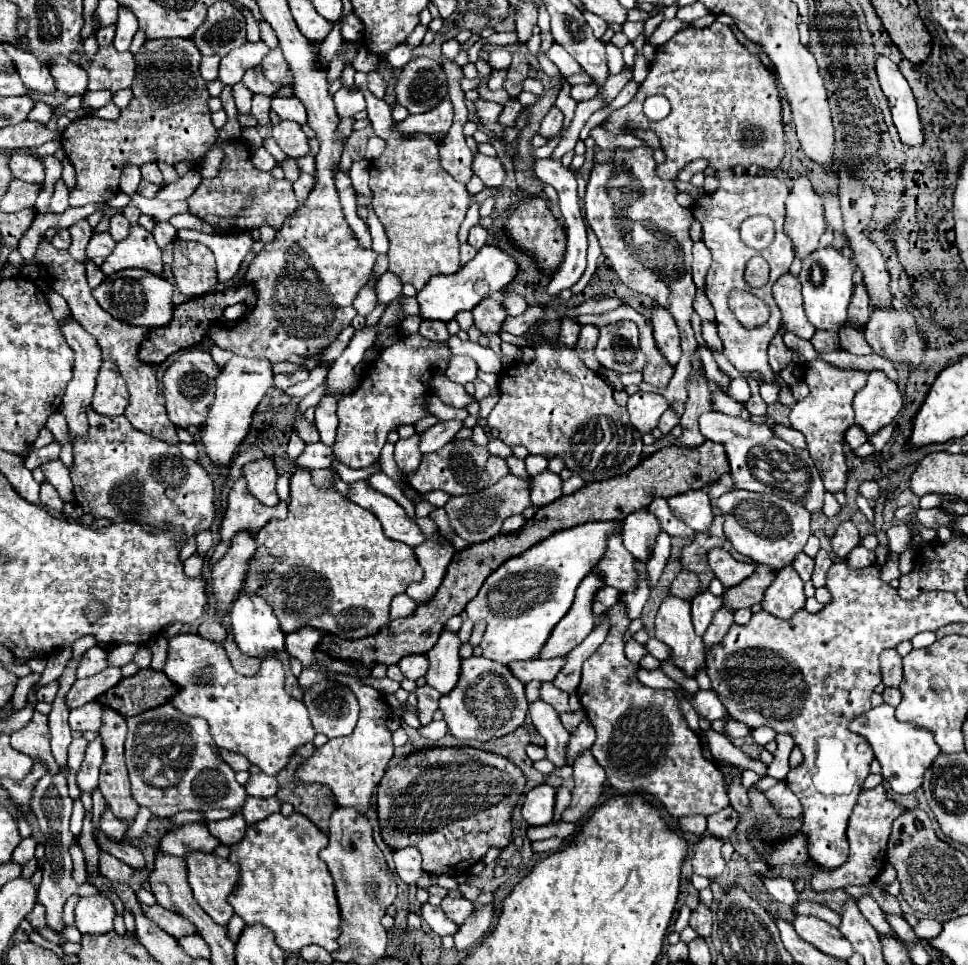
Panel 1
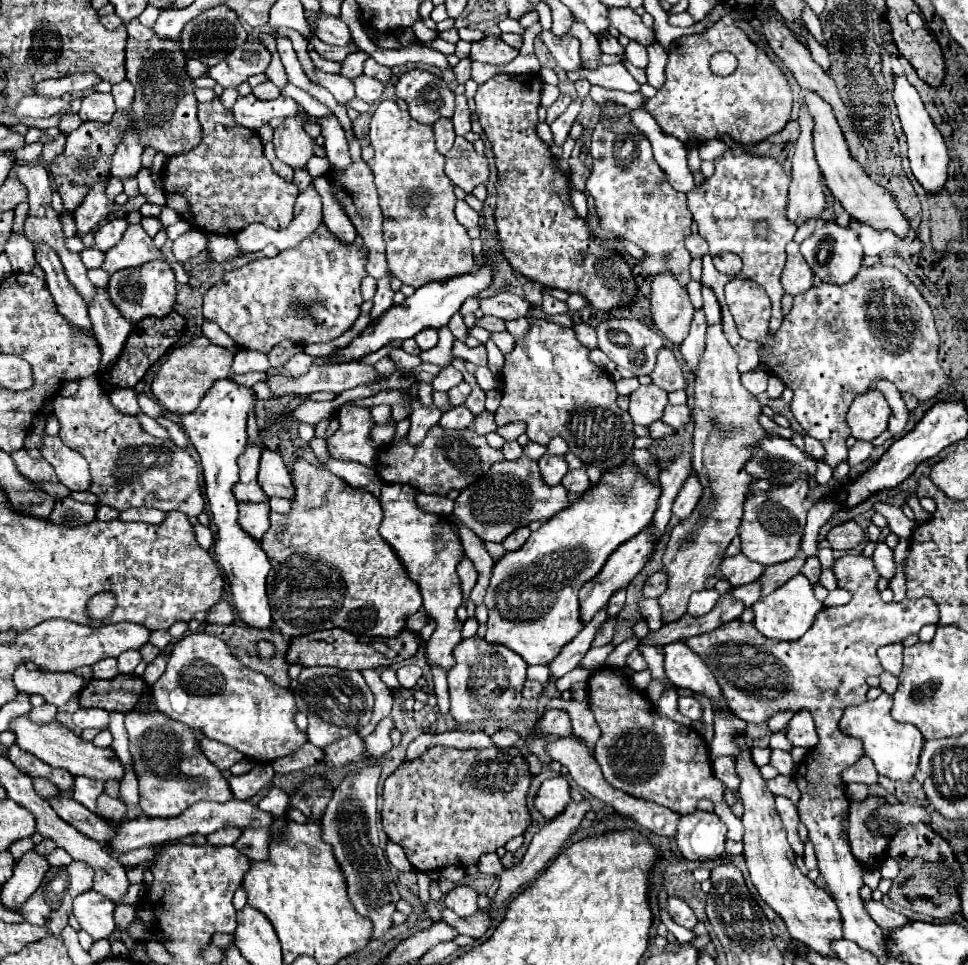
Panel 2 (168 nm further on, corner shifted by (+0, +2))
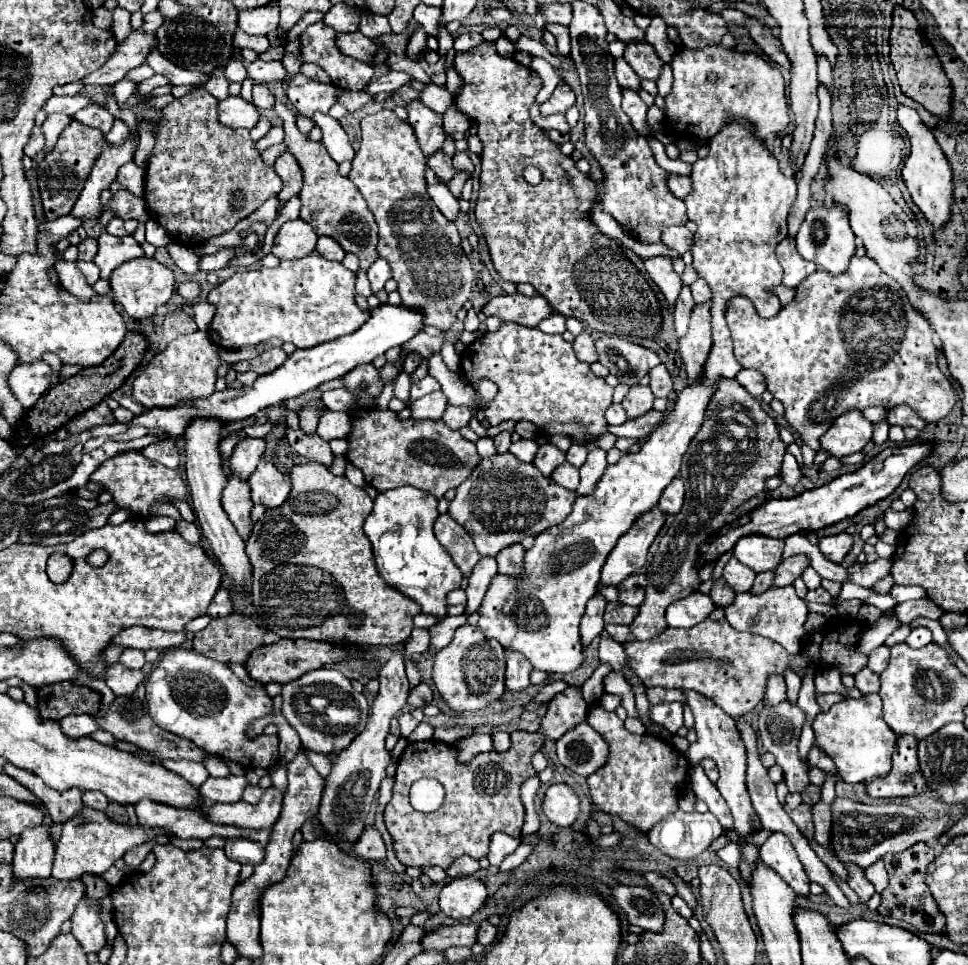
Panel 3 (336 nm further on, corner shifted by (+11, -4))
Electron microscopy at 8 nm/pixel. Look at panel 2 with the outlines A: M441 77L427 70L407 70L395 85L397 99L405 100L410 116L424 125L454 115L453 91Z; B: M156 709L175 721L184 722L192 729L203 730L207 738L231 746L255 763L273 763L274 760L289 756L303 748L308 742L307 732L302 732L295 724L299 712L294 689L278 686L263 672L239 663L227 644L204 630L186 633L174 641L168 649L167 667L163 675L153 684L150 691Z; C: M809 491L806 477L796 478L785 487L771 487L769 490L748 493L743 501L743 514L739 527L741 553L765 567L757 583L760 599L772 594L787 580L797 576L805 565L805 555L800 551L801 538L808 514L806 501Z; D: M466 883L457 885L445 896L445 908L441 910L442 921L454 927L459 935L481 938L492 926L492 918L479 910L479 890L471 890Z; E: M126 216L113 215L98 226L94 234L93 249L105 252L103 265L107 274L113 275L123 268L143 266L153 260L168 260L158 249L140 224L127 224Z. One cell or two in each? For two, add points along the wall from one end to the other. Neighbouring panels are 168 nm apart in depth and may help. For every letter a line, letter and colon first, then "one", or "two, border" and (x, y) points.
A: one
B: one
C: two, border (800, 552), (787, 561), (772, 563), (765, 567)
D: two, border (445, 907), (459, 916), (471, 915), (479, 911)
E: two, border (129, 226), (123, 231), (119, 240), (104, 251)

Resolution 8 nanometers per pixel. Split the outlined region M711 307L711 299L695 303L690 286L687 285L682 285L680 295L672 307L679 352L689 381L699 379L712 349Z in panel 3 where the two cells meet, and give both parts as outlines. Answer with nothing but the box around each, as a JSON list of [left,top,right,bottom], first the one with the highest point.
[[673,285,695,339],[679,299,712,381]]

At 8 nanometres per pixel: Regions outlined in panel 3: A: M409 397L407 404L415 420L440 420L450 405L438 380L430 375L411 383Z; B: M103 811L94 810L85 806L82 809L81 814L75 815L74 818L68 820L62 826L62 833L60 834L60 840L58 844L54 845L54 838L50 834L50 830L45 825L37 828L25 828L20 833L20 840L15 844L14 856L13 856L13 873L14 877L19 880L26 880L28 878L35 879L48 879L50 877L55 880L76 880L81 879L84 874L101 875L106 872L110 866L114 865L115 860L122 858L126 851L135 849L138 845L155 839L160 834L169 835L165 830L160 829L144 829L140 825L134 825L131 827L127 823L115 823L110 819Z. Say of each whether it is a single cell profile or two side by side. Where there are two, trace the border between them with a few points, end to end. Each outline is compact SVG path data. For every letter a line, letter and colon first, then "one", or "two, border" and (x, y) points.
A: two, border (440, 390), (427, 393), (413, 400), (408, 405)
B: two, border (55, 846), (50, 871), (51, 876)

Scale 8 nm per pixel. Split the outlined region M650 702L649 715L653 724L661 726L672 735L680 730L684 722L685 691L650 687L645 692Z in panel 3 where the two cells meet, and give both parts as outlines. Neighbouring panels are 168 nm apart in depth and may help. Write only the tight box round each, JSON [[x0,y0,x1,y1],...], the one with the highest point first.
[[645,687,685,705],[649,702,684,735]]

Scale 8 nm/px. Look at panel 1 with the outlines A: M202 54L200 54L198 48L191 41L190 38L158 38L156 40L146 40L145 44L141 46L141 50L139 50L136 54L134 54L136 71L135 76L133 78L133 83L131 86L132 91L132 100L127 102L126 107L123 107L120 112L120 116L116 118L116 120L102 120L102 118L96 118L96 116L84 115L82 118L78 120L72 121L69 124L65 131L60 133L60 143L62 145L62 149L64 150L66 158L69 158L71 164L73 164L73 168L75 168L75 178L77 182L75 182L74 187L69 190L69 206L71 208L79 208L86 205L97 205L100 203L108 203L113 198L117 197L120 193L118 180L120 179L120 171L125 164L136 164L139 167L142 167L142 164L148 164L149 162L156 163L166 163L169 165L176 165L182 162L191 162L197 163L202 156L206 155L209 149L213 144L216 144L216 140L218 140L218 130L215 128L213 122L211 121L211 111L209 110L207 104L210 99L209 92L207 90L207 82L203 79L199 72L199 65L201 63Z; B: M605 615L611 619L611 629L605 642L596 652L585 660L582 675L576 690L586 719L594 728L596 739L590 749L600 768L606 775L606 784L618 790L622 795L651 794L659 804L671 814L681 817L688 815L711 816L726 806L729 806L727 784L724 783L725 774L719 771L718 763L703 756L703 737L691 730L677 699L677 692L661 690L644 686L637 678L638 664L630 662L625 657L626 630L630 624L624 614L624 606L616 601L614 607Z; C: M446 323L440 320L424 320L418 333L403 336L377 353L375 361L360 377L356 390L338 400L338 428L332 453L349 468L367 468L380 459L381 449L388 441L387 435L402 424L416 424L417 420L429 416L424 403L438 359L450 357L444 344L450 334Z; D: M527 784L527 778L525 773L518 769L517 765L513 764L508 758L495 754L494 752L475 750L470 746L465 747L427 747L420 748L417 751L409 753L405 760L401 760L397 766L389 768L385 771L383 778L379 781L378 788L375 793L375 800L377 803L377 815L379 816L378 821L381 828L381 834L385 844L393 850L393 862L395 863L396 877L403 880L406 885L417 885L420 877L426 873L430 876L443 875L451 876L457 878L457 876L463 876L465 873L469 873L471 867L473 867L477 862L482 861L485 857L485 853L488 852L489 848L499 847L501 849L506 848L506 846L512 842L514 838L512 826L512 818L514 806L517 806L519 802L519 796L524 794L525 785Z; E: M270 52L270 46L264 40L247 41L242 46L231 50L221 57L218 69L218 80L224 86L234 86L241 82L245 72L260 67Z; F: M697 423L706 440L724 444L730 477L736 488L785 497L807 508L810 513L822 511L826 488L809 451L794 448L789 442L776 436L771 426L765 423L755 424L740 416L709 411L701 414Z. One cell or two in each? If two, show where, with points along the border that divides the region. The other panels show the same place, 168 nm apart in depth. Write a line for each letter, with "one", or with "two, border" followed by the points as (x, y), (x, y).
A: one
B: one
C: two, border (418, 332), (432, 342), (443, 343)
D: two, border (393, 851), (400, 847), (413, 846), (419, 853), (420, 868), (424, 872)
E: one
F: one

